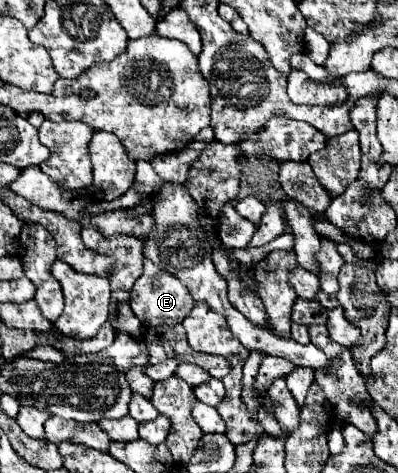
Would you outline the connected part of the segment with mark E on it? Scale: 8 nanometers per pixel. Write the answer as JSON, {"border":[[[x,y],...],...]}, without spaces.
{"border":[[[146,261],[144,273],[136,279],[136,283],[130,291],[130,307],[144,327],[154,327],[154,325],[164,325],[164,323],[166,325],[182,323],[184,317],[194,307],[194,303],[196,301],[190,297],[188,289],[182,285],[182,281],[178,277],[174,277],[168,271],[156,267],[150,261]]]}

